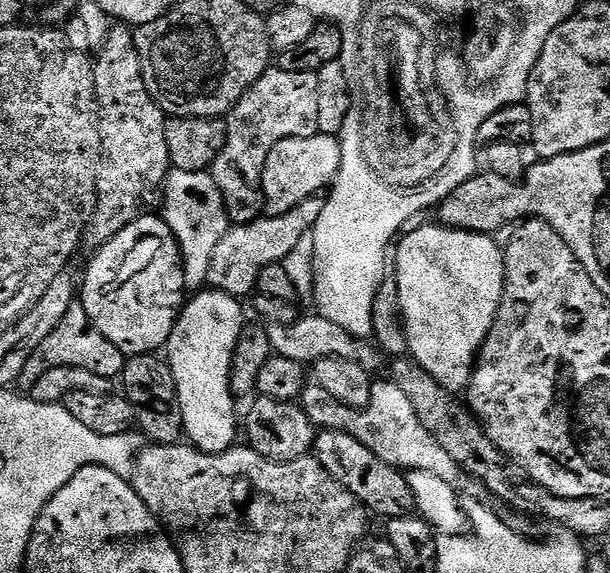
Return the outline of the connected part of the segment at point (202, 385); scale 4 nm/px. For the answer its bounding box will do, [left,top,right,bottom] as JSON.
[164,288,244,454]

